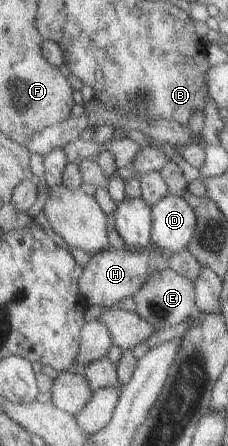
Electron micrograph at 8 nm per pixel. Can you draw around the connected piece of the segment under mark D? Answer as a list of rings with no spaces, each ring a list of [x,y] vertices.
[[[168,193],[152,206],[152,247],[179,253],[195,236],[197,214],[184,198]]]

